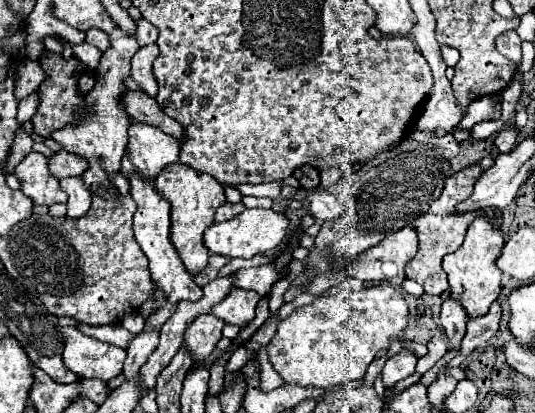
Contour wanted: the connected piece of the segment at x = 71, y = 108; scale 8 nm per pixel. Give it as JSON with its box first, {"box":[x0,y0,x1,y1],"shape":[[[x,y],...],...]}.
{"box":[33,52,83,138],"shape":[[[43,52],[41,60],[39,60],[41,68],[45,70],[47,74],[47,80],[41,84],[39,88],[39,108],[37,108],[37,114],[33,116],[33,126],[35,126],[35,132],[43,138],[49,138],[53,130],[59,130],[63,126],[67,126],[69,122],[75,120],[75,112],[79,116],[79,112],[83,112],[83,98],[77,94],[77,76],[73,74],[79,60],[73,56],[71,60],[63,60],[63,56],[59,54],[49,54],[49,52]]]}

